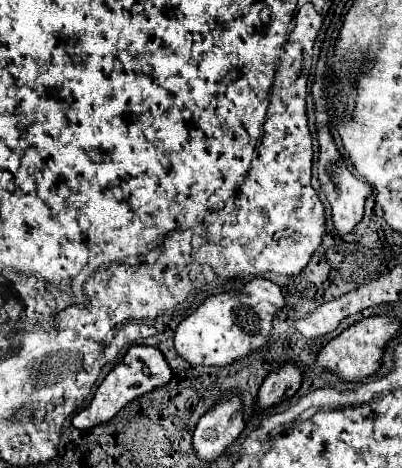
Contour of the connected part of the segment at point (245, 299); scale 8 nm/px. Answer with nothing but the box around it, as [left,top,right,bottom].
[175,279,285,367]

